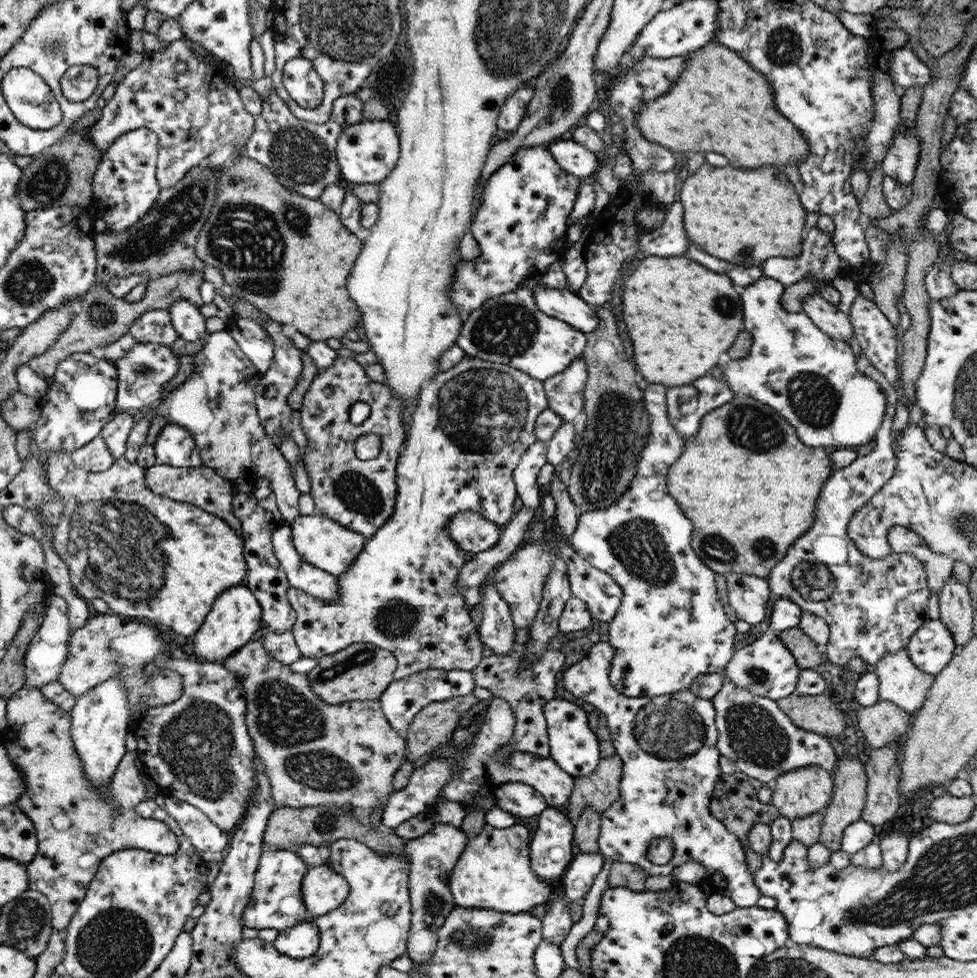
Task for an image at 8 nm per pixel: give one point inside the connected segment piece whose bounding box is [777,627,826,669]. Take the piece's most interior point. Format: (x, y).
(808, 655)

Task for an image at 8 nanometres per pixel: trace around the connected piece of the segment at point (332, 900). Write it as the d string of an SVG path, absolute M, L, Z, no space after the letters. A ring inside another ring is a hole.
M328 864L315 867L310 866L302 883L302 894L304 896L305 908L308 916L325 916L335 909L338 909L344 904L351 889L352 888L349 887L349 883L346 881L345 876L334 871Z

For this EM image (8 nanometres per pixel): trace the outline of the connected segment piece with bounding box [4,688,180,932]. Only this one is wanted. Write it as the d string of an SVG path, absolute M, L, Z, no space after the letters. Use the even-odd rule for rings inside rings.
M26 688L7 699L6 712L4 745L6 750L9 750L9 757L14 766L22 771L22 778L26 781L26 790L15 803L33 819L37 827L39 848L36 857L27 864L29 889L46 895L51 907L51 924L54 929L63 932L73 921L73 915L80 908L84 894L88 893L100 869L100 862L106 857L117 853L118 850L130 848L152 851L154 854L175 854L180 849L180 842L165 822L142 818L136 811L137 805L145 801L146 795L149 794L148 787L142 782L140 770L134 763L137 751L126 753L117 772L114 773L113 782L110 782L104 794L98 794L98 790L90 786L90 778L86 778L85 767L82 766L81 756L78 755L71 733L73 718L70 711L62 710L57 703L50 702L41 690Z

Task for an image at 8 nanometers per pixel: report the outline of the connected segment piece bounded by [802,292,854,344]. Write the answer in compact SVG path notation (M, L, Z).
M816 292L804 298L802 310L824 334L849 344L850 338L854 335L853 326L849 316L840 311L836 305Z

